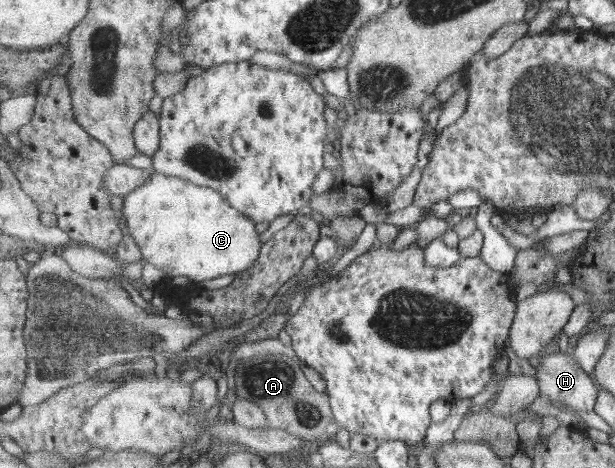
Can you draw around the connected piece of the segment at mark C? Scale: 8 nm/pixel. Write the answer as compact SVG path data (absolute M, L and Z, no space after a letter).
M153 170L152 180L125 197L122 210L128 233L142 250L143 259L165 271L171 278L186 276L200 284L204 280L238 274L252 268L262 256L262 234L252 217L236 210L218 189L200 186L178 176Z

